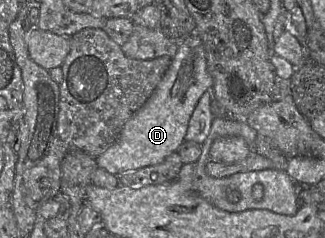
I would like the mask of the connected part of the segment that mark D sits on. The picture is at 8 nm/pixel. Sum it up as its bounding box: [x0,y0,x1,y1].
[96,34,212,176]

